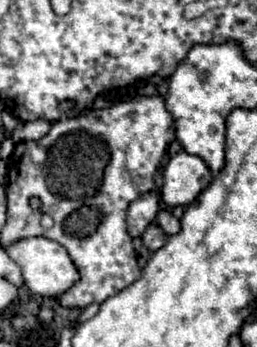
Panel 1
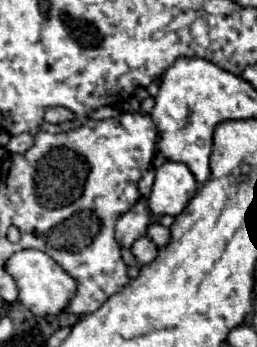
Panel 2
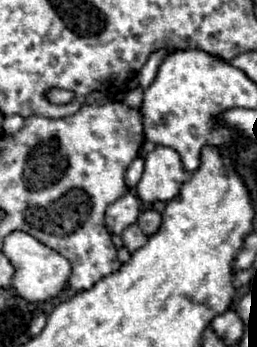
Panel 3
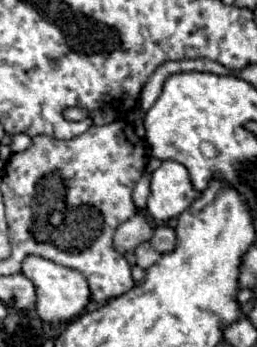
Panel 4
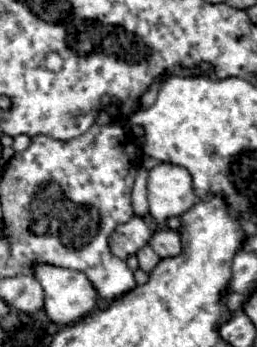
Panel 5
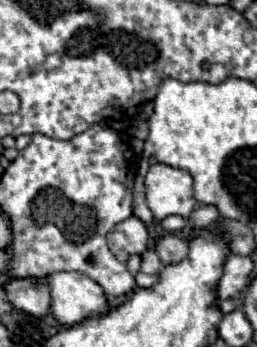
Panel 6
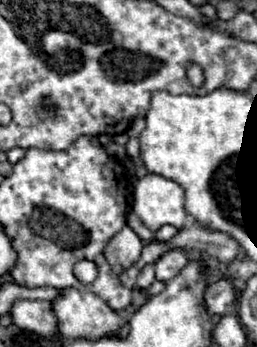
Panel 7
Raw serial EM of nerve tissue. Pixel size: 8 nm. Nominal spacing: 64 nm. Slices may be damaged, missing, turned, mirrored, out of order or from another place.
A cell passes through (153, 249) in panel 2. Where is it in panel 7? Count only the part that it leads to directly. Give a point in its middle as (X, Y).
(147, 276)

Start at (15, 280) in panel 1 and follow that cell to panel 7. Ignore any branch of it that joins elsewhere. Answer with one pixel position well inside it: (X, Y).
(35, 316)

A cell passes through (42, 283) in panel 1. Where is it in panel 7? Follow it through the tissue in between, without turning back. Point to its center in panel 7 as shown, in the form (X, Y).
(80, 314)

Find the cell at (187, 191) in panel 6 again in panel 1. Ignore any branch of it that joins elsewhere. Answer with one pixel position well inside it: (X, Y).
(187, 176)

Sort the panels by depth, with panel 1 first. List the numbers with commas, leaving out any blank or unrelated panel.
1, 2, 3, 4, 5, 6, 7

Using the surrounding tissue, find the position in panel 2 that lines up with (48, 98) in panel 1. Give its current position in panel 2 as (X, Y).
(34, 109)

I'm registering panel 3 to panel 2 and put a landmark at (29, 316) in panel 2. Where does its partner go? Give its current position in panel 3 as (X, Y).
(15, 296)

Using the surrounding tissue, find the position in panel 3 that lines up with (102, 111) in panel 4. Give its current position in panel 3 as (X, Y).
(95, 94)

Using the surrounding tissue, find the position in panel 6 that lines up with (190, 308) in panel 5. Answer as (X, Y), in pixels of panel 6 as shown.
(190, 308)

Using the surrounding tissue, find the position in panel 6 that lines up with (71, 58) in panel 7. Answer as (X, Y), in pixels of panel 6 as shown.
(82, 45)

